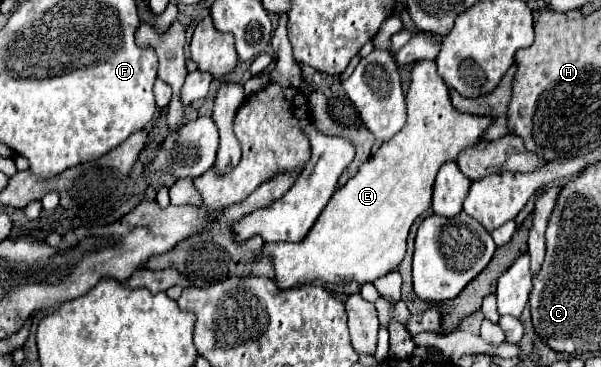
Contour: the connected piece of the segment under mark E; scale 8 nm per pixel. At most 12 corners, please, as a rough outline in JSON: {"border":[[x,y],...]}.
{"border":[[414,64],[406,126],[296,244],[264,244],[280,292],[374,282],[404,260],[444,162],[494,122]]}

